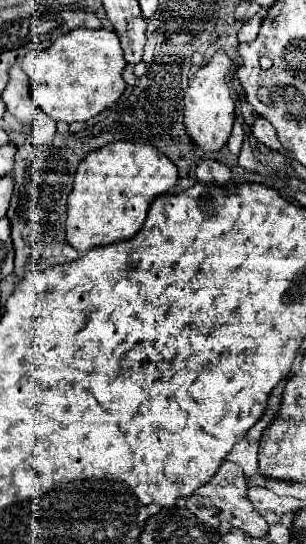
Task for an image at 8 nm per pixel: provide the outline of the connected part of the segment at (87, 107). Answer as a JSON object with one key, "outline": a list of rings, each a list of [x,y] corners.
{"outline":[[[76,29],[60,35],[48,49],[31,51],[22,60],[22,69],[36,87],[36,103],[56,123],[88,121],[110,107],[124,91],[124,57],[114,31]]]}

